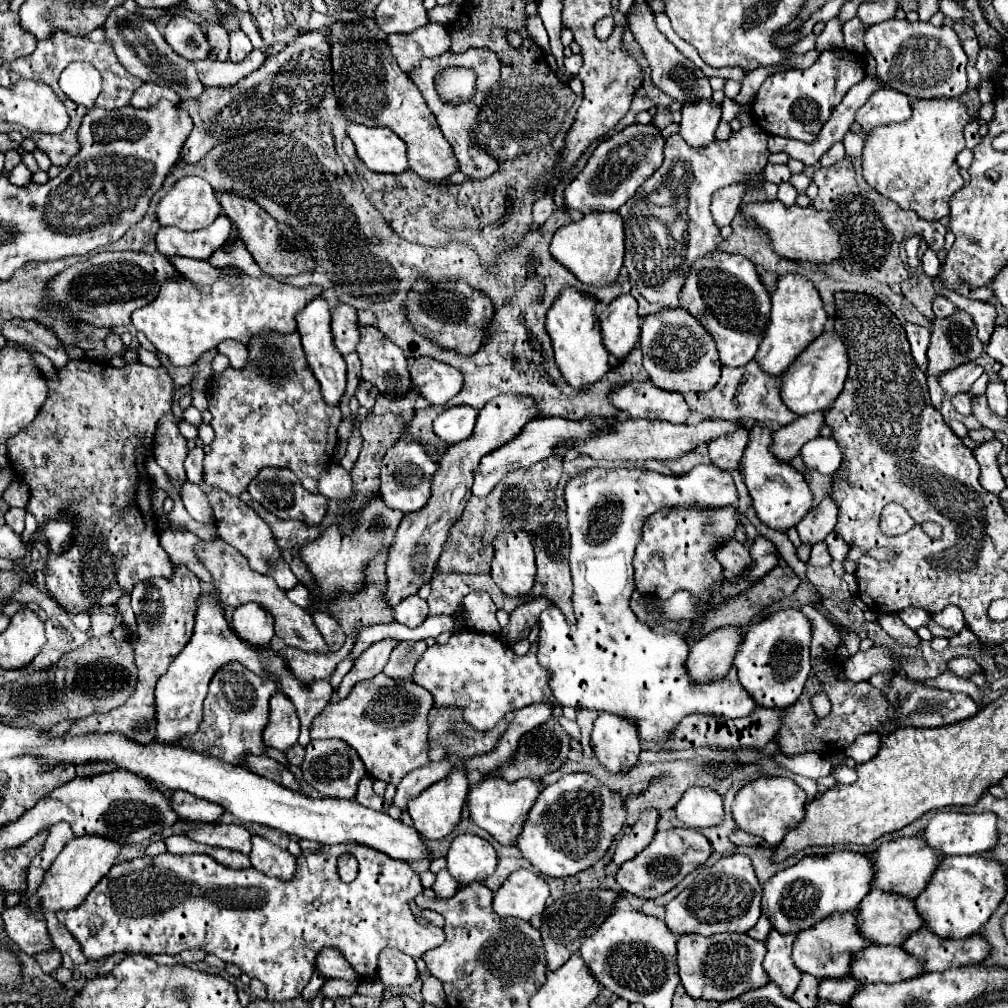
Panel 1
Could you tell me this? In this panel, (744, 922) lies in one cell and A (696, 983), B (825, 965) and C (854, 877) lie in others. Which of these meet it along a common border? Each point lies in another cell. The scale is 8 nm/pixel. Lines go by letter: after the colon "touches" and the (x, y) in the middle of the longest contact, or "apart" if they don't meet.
A: touches (713, 934)
B: apart
C: touches (760, 899)

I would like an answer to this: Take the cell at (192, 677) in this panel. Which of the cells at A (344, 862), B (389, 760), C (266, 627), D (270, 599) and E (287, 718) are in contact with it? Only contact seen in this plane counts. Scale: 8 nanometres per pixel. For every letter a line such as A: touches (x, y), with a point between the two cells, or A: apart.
A: apart
B: touches (314, 718)
C: touches (243, 639)
D: touches (221, 602)
E: touches (295, 713)

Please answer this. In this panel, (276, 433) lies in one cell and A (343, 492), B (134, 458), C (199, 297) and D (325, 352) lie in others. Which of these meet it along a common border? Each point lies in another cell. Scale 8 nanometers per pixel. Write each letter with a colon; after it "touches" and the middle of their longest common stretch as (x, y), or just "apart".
A: touches (321, 476)
B: apart
C: touches (270, 335)
D: touches (313, 372)

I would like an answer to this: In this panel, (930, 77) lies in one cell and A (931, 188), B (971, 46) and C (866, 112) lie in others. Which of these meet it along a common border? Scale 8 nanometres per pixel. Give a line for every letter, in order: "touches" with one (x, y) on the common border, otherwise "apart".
A: touches (935, 98)
B: touches (965, 53)
C: touches (899, 91)

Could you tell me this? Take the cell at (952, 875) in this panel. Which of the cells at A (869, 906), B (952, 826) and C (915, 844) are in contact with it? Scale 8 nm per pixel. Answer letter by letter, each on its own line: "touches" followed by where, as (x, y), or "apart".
A: touches (917, 912)
B: touches (965, 854)
C: touches (929, 879)

